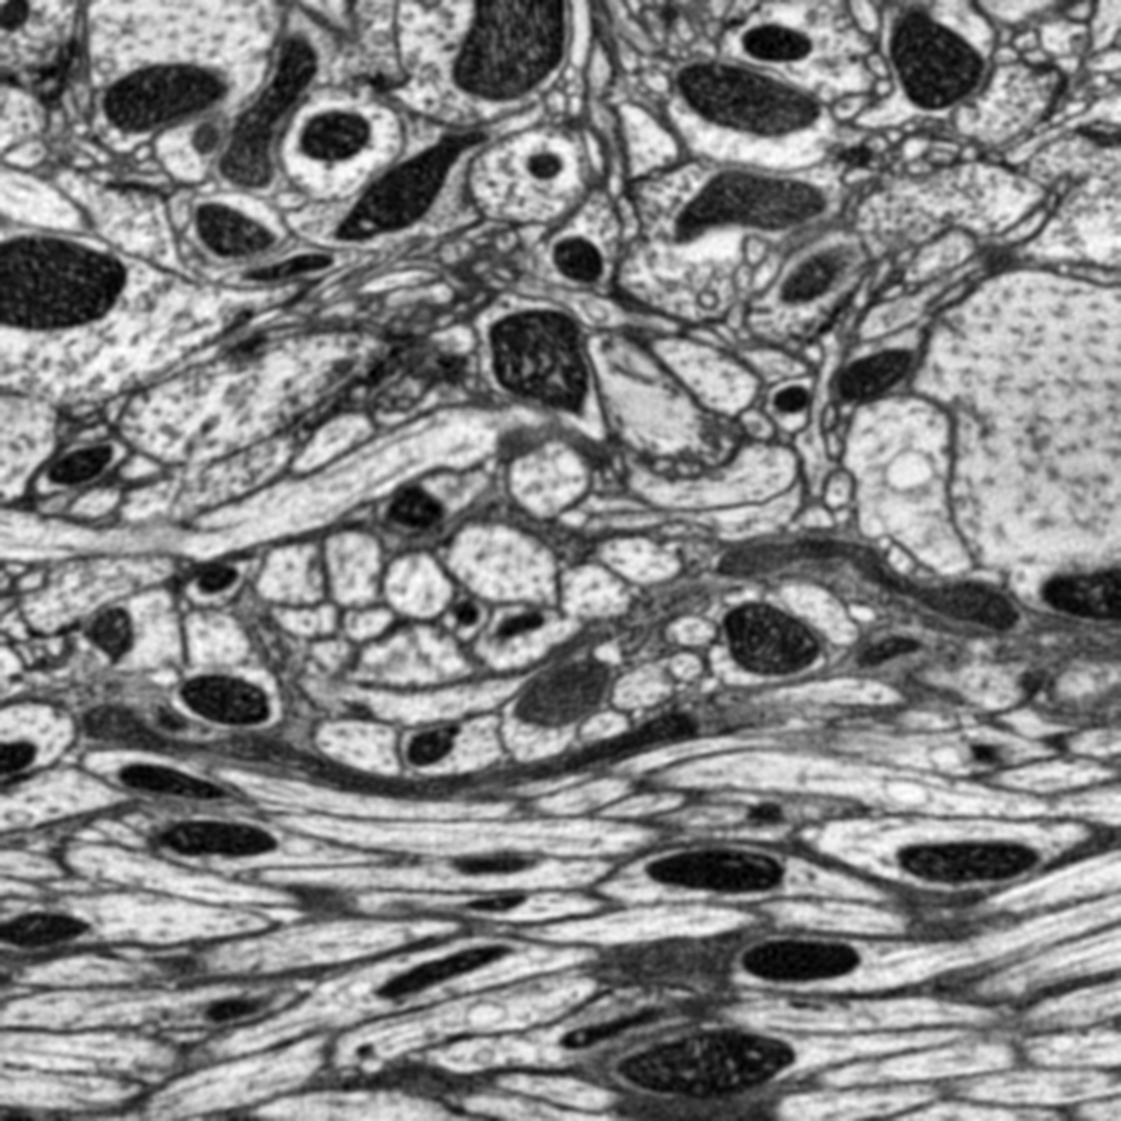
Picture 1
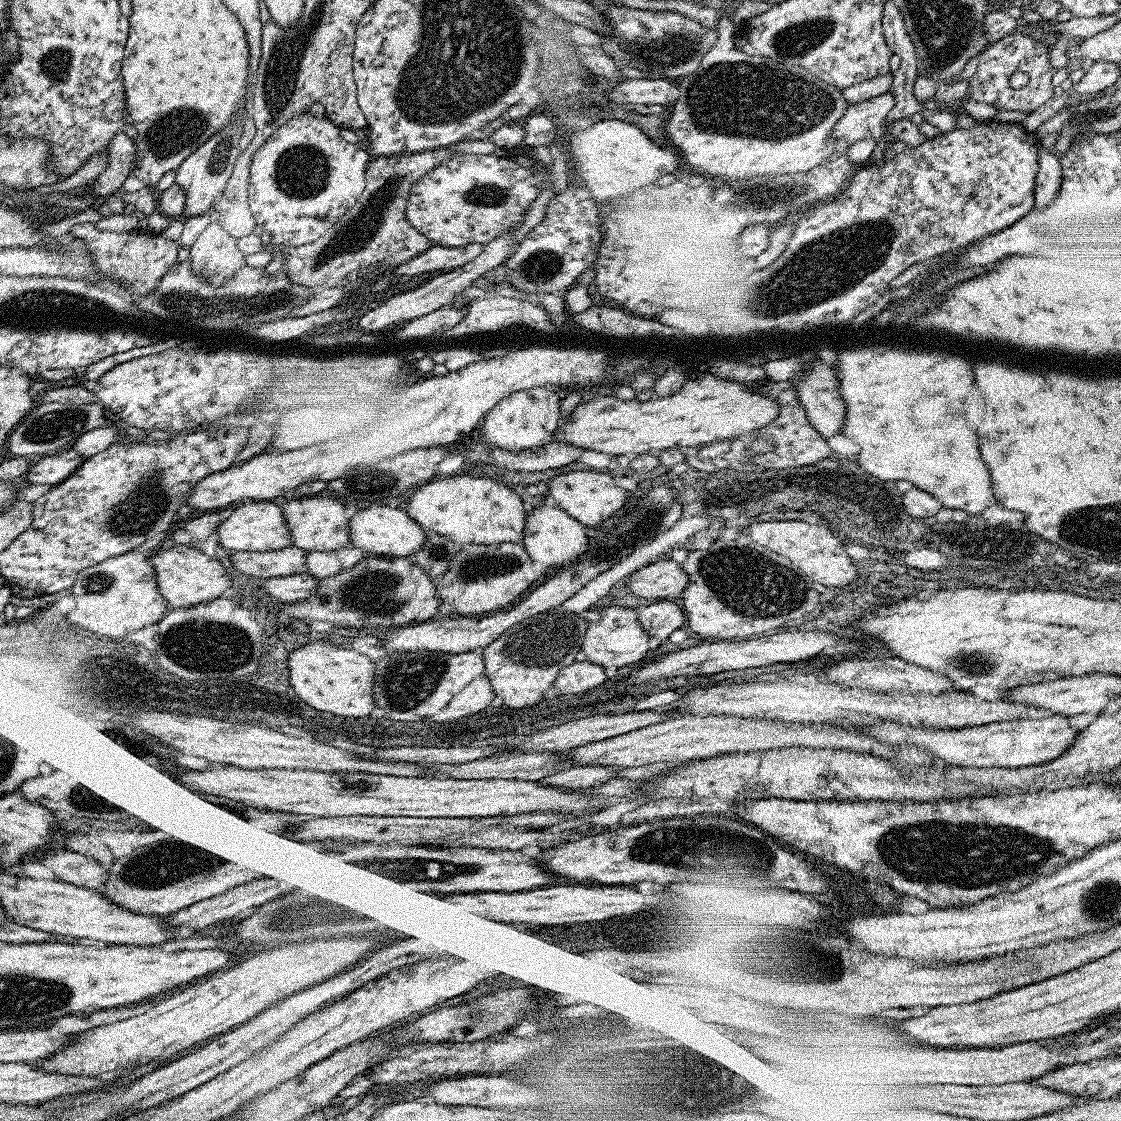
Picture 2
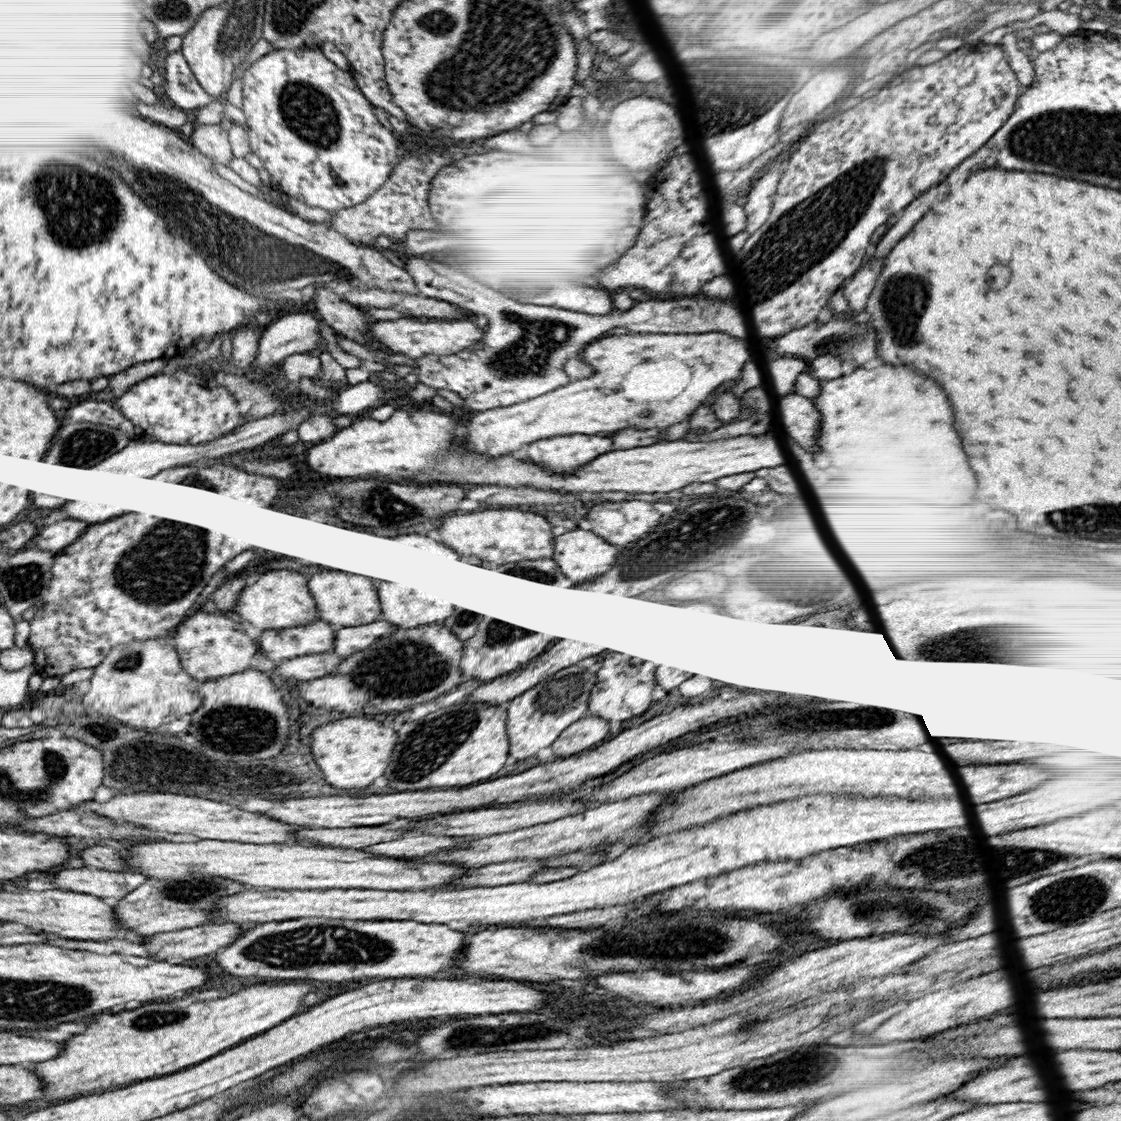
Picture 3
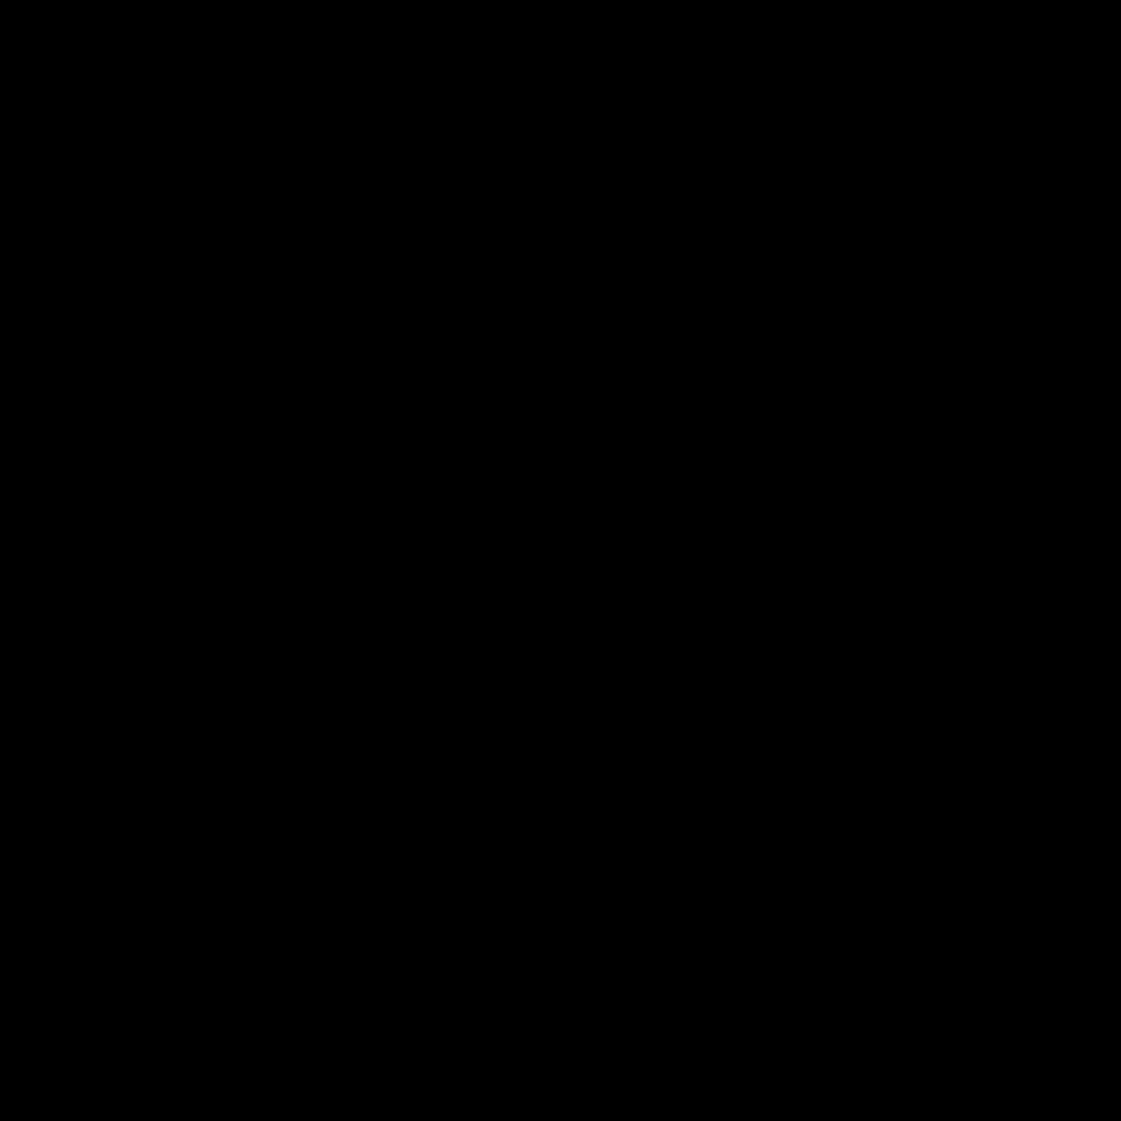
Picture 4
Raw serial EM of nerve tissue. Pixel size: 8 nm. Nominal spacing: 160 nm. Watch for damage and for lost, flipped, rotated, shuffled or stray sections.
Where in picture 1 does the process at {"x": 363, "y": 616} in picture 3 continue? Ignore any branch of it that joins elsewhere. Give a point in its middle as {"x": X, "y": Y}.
{"x": 352, "y": 570}

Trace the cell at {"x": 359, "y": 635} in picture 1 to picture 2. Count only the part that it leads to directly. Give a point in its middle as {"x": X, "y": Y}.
{"x": 321, "y": 565}

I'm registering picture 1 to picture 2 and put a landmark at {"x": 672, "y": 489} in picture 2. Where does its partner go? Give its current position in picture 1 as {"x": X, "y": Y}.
{"x": 702, "y": 550}

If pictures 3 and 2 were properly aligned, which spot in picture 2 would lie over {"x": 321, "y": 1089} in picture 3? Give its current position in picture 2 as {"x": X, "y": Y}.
{"x": 346, "y": 1052}

